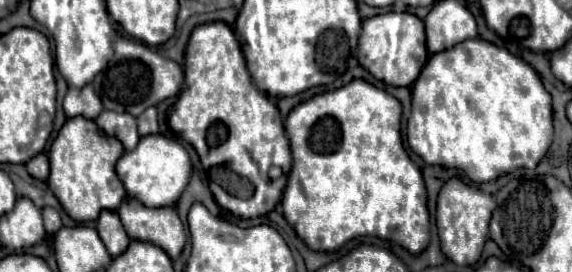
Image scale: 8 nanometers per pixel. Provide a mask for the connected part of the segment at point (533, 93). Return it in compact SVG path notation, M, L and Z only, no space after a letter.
M473 38L473 40L463 40L461 44L445 50L445 52L437 52L433 54L425 68L421 70L421 76L413 82L411 86L411 94L413 94L413 102L411 102L411 116L407 122L407 142L411 146L411 150L421 156L427 164L437 164L437 166L445 166L445 168L459 168L463 170L469 180L473 182L491 182L503 174L509 174L517 168L535 168L547 154L551 140L553 140L553 124L551 124L551 94L543 88L539 74L531 68L531 64L527 64L523 58L513 56L507 48L499 48L483 38Z

